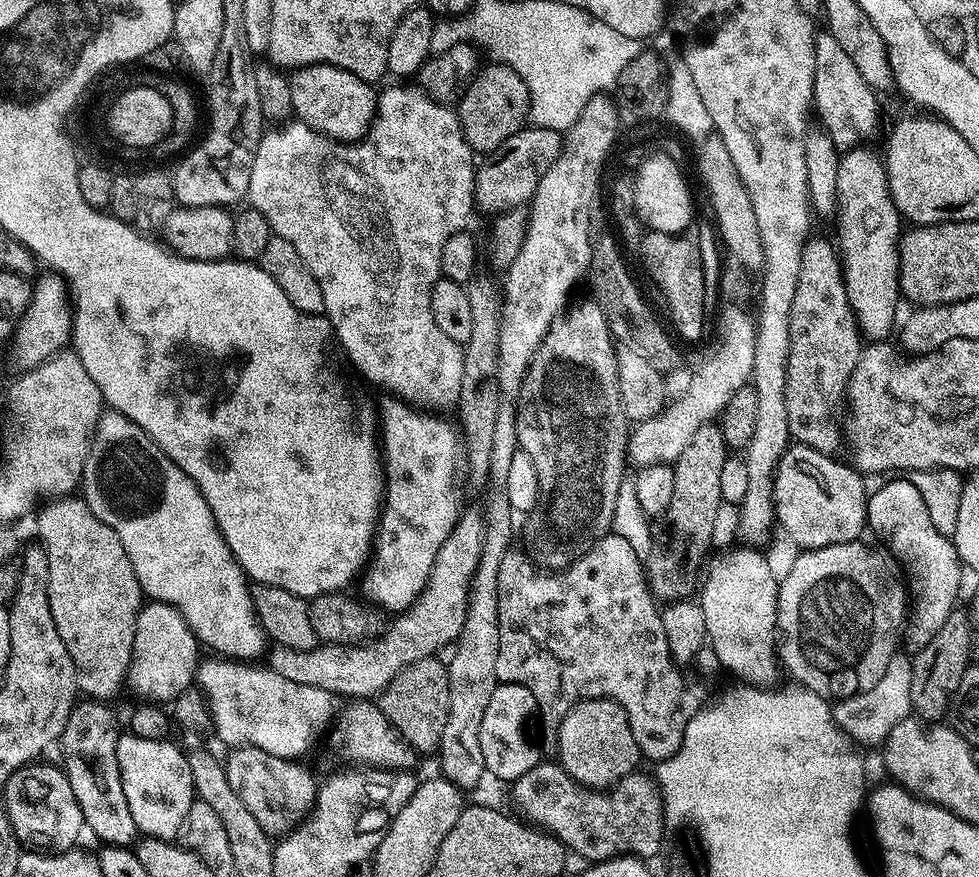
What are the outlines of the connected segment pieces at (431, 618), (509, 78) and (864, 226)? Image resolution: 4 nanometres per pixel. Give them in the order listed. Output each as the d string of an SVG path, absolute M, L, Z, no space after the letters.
M465 507L460 520L454 526L450 538L442 542L442 550L438 550L438 558L434 558L434 566L430 570L430 578L422 590L422 594L404 612L395 617L396 620L387 625L380 639L362 642L358 645L317 643L316 647L306 650L290 650L290 646L281 644L269 647L266 652L267 667L274 674L282 674L290 682L298 682L306 686L318 686L318 690L326 690L337 698L376 698L384 691L395 676L406 666L418 662L427 656L436 656L442 646L454 644L460 639L463 623L467 620L468 599L472 590L472 579L478 570L479 559L482 558L486 516L476 508Z
M497 62L483 67L463 89L458 115L464 137L473 153L491 154L506 138L518 134L529 123L532 98L526 82L509 64Z
M855 145L854 147L847 149L840 157L838 164L837 175L837 189L838 189L838 202L837 202L837 218L838 226L840 228L840 244L838 240L838 246L840 249L841 265L844 269L844 285L846 286L847 297L850 299L851 308L856 311L857 325L866 330L872 338L884 338L886 337L894 322L894 316L896 314L896 306L900 303L900 291L899 291L899 271L900 271L900 256L899 256L899 239L902 235L902 217L900 212L893 204L892 195L889 193L887 172L884 169L883 159L874 149L868 146Z

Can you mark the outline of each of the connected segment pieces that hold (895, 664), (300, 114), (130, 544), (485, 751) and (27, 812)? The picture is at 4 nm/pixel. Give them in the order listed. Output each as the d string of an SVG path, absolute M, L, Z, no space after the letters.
M897 652L892 656L886 674L882 676L874 688L862 693L848 695L847 698L839 699L832 709L835 722L853 743L866 748L866 746L879 747L889 736L898 722L911 715L912 704L910 688L913 672L911 657L904 652Z
M305 64L288 76L290 102L295 119L326 134L332 140L351 142L367 132L376 112L377 89L333 64Z
M108 410L100 417L100 422L96 427L96 433L90 446L90 454L86 458L84 479L82 481L82 498L86 502L86 506L90 506L90 510L94 515L102 522L106 522L106 526L110 526L110 530L114 530L114 534L118 534L119 540L122 541L122 550L126 550L126 554L134 566L134 574L140 583L140 591L149 601L161 600L163 604L172 604L180 611L182 618L186 618L190 630L196 635L196 639L200 641L201 645L205 649L213 648L216 651L213 653L219 654L221 657L231 658L236 662L252 662L255 661L253 660L255 656L263 657L265 655L266 637L264 629L260 626L260 621L256 619L256 611L252 605L250 581L245 576L244 571L240 569L240 564L234 558L232 551L226 546L226 542L216 525L216 519L208 503L202 498L198 486L137 424L130 422L121 412Z
M497 684L493 696L490 697L490 706L486 706L486 714L482 717L480 731L482 758L489 777L497 776L500 780L511 782L522 778L522 774L534 770L534 766L541 763L541 749L532 741L532 736L528 733L528 727L531 726L532 720L534 724L536 715L534 694L530 694L526 686Z
M33 762L24 765L8 779L8 789L2 796L2 802L8 807L8 817L16 838L21 845L32 850L51 850L62 852L77 847L76 839L86 825L82 818L82 810L78 806L78 798L70 788L68 775L63 767L45 762Z

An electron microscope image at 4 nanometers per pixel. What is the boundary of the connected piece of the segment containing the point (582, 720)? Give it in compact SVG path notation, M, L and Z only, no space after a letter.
M606 697L579 700L562 718L555 738L558 763L570 775L588 788L603 790L617 784L622 778L641 767L640 747L634 738L630 718L618 702Z

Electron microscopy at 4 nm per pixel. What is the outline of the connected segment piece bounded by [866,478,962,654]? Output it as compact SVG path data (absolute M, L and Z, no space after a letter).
M902 478L892 479L896 480L882 485L877 492L869 495L866 524L870 532L872 528L873 534L892 551L891 559L904 567L903 579L910 597L910 611L902 629L902 644L909 653L915 654L927 646L938 630L942 630L942 622L946 622L952 609L957 607L962 563L953 541L938 534L932 525L918 489Z

